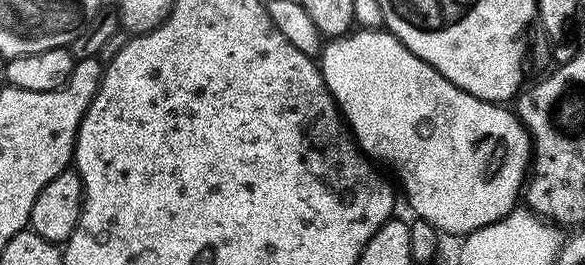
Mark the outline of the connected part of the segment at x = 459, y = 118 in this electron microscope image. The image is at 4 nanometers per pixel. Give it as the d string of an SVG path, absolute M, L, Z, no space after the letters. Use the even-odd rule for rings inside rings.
M372 27L361 28L358 32L352 31L343 37L329 40L323 46L322 52L318 57L320 73L324 77L326 87L330 91L330 95L336 101L336 108L340 110L343 120L346 122L347 128L350 130L355 142L360 147L361 153L373 162L389 161L392 164L394 172L400 176L400 181L404 184L404 193L408 196L408 205L416 212L415 216L419 220L430 223L432 228L444 233L460 233L459 235L467 235L473 233L476 229L486 227L490 223L494 223L498 219L502 219L513 209L517 208L518 201L516 196L521 196L522 190L526 185L526 170L530 165L529 154L533 152L534 146L531 136L514 114L500 103L491 101L483 101L474 95L470 95L466 91L462 91L454 83L447 81L439 71L427 65L422 59L418 59L402 42L397 40L393 33L387 31L379 31L375 33ZM500 149L500 169L492 170L492 160L496 157L496 152Z

